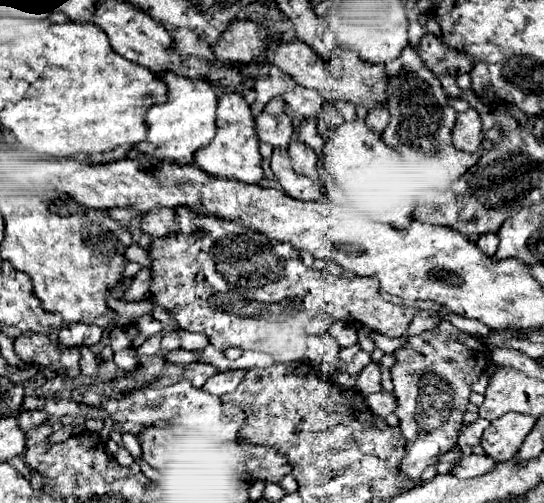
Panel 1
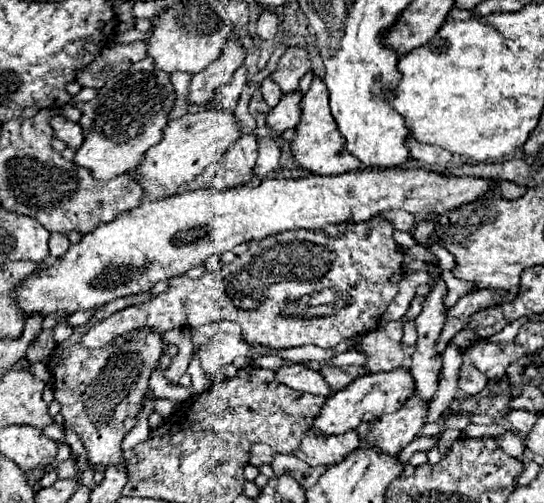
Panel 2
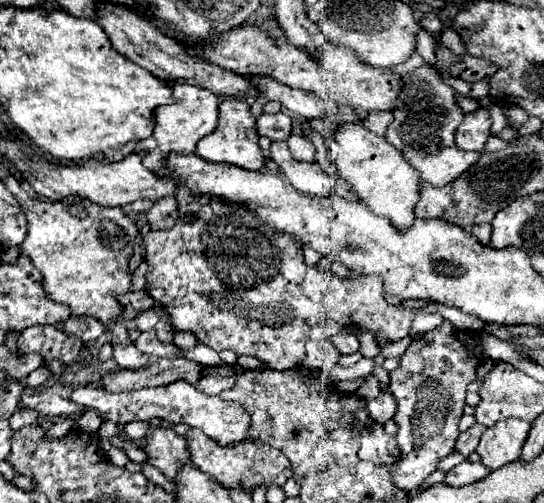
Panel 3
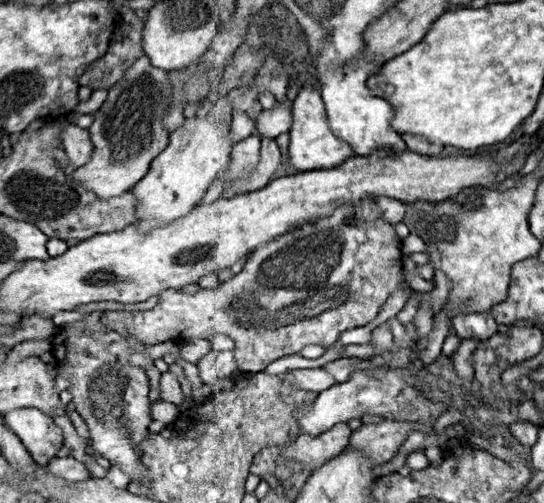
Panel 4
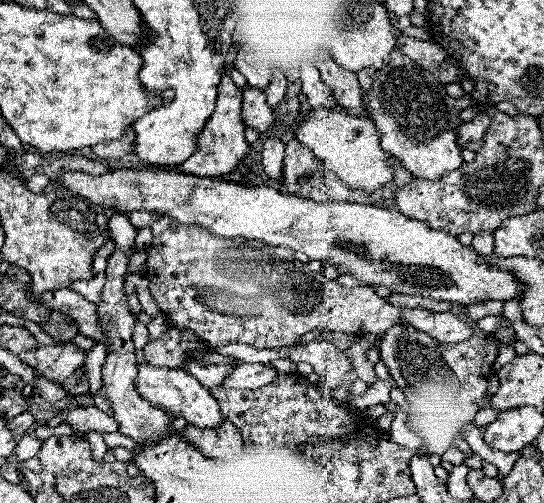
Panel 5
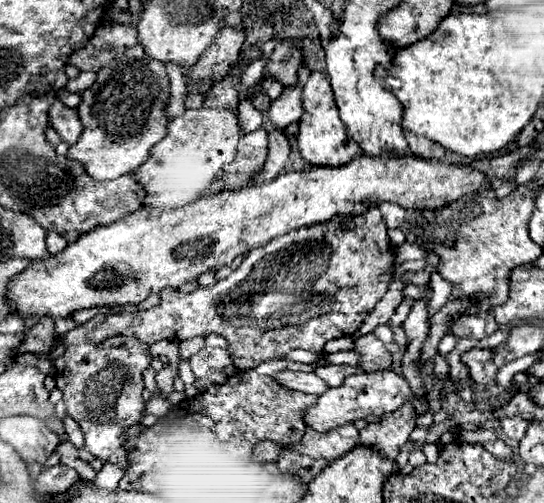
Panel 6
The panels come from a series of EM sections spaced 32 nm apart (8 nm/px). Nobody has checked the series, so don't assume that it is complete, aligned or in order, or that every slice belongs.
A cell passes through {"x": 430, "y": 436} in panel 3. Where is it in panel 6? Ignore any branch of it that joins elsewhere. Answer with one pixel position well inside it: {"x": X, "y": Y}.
{"x": 103, "y": 381}

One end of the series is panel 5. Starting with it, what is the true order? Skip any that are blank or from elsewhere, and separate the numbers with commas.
5, 2, 6, 4, 1, 3

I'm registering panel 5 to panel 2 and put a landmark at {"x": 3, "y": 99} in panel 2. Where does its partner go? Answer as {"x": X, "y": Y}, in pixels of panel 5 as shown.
{"x": 536, "y": 96}

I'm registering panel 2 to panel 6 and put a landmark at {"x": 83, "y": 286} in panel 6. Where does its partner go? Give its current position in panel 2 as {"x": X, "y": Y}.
{"x": 85, "y": 287}

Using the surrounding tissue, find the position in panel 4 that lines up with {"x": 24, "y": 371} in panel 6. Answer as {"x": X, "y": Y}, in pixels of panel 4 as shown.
{"x": 25, "y": 360}

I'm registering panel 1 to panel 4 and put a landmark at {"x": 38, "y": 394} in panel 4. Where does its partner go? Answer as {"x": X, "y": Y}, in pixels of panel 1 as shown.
{"x": 505, "y": 399}

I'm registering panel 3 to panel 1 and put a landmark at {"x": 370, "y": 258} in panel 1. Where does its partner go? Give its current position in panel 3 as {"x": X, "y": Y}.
{"x": 373, "y": 258}

